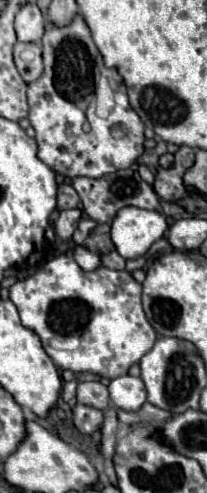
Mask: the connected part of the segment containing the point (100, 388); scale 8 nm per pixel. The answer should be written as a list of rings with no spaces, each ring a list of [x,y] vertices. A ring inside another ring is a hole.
[[[99,380],[91,382],[81,382],[77,386],[77,402],[85,406],[93,406],[99,410],[105,410],[109,406],[109,392],[107,386],[101,384]]]

